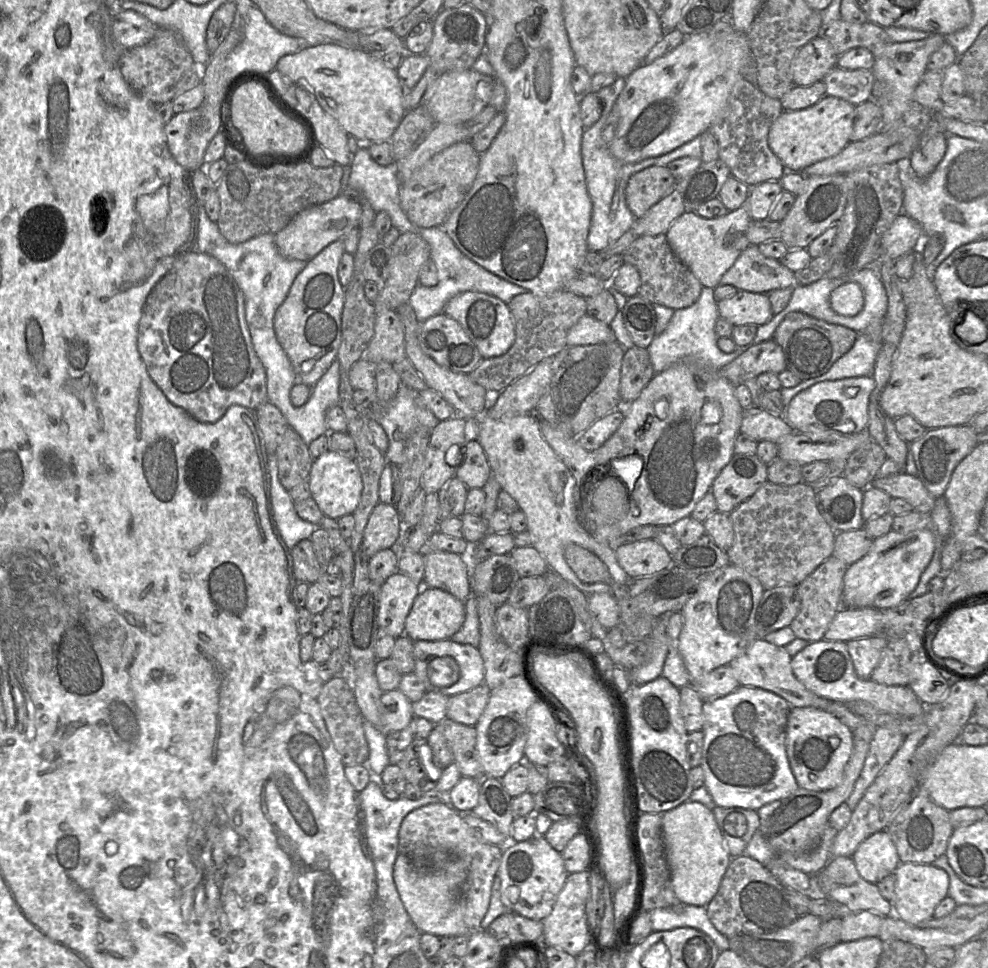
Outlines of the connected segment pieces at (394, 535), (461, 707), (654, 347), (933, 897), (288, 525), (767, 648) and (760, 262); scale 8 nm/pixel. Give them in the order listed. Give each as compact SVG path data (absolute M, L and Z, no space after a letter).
M379 501L369 516L363 534L362 549L368 558L382 549L396 548L403 527L396 506Z
M481 685L448 698L447 718L467 726L475 726L489 699L490 689Z
M709 287L702 288L698 300L693 305L675 310L667 328L662 334L655 336L649 347L646 348L655 374L680 361L721 368L736 359L741 354L742 348L737 346L735 351L725 353L717 346L718 336L715 331L715 325L718 318L714 289Z
M905 862L895 870L896 886L894 890L894 915L901 920L917 924L934 916L938 904L948 896L949 876L933 864Z
M276 454L268 455L271 477L271 514L274 526L286 546L292 549L299 541L310 538L317 525L301 519L295 503L280 482Z
M755 639L748 649L730 662L740 686L759 688L783 698L791 708L813 707L825 711L829 701L807 690L794 676L791 657L783 647L775 646L764 639Z
M749 245L722 276L719 285L732 285L740 291L767 294L798 284L793 271L779 260L764 256L757 245Z

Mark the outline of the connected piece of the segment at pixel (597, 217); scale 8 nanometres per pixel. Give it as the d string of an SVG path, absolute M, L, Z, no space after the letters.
M618 77L611 85L596 92L602 111L600 118L590 127L585 128L582 135L581 155L585 172L588 194L592 201L592 218L588 233L587 245L590 251L599 252L630 230L635 221L626 203L625 190L630 177L651 166L667 166L670 162L683 157L702 156L702 135L683 144L675 150L656 157L646 158L636 163L625 163L615 158L609 151L608 144L602 138L602 131L615 101L625 86L627 77Z

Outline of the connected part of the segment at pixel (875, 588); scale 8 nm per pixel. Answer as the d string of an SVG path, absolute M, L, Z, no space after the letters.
M930 527L917 528L908 533L890 530L875 538L867 554L847 566L843 577L842 607L887 609L908 599L917 586L935 550L935 535Z

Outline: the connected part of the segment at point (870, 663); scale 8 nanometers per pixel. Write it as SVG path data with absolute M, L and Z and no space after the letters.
M879 636L860 637L846 642L854 669L860 678L870 678L886 644L887 640Z

